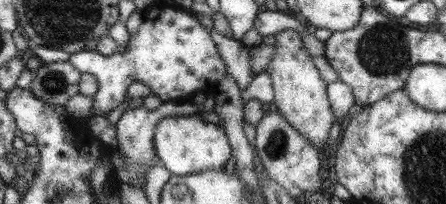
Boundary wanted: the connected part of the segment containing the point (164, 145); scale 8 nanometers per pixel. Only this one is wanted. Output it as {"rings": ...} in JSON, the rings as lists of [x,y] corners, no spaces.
{"rings":[[[199,114],[161,118],[154,128],[153,142],[156,158],[175,176],[224,168],[232,155],[221,126],[203,121]]]}

